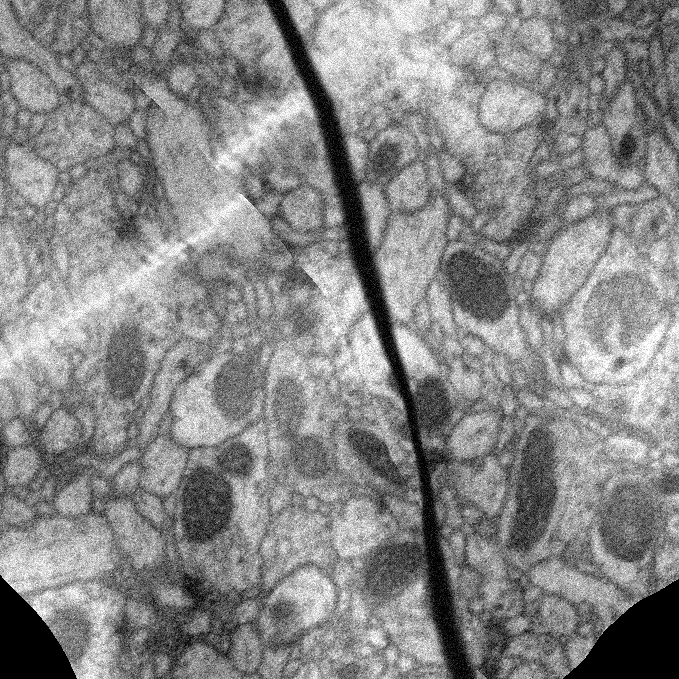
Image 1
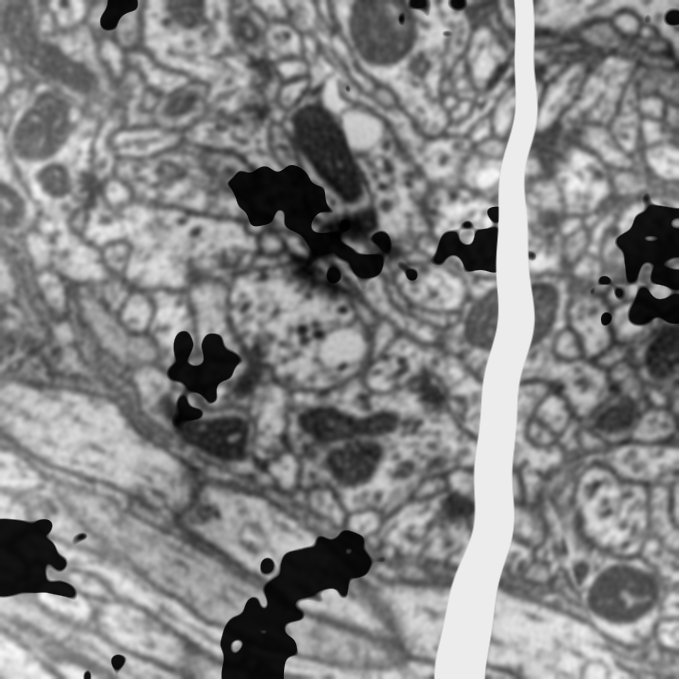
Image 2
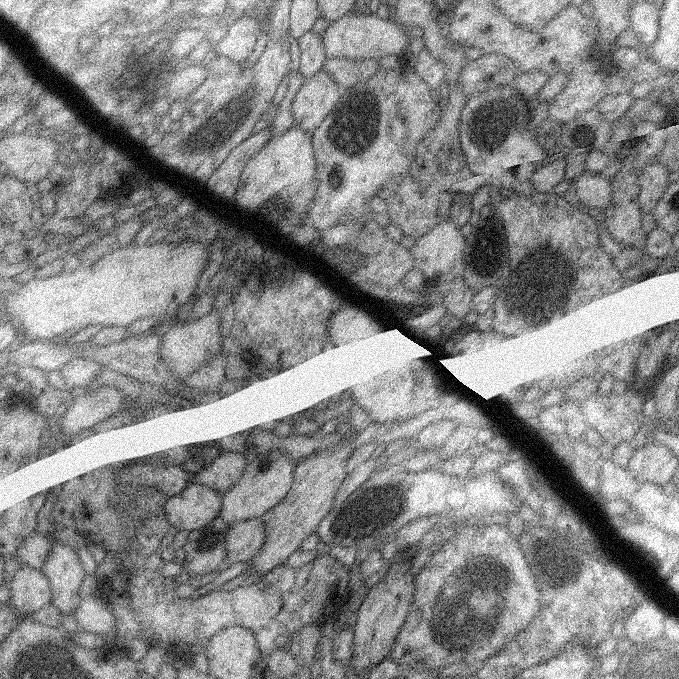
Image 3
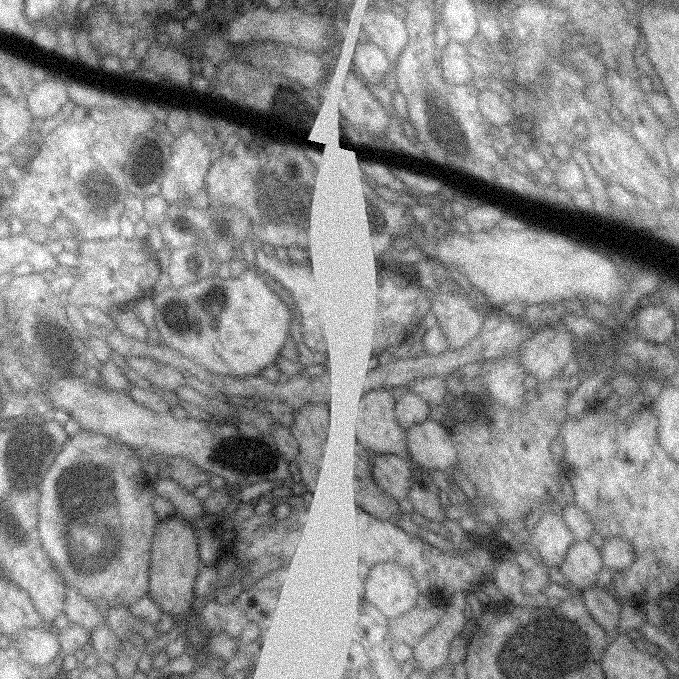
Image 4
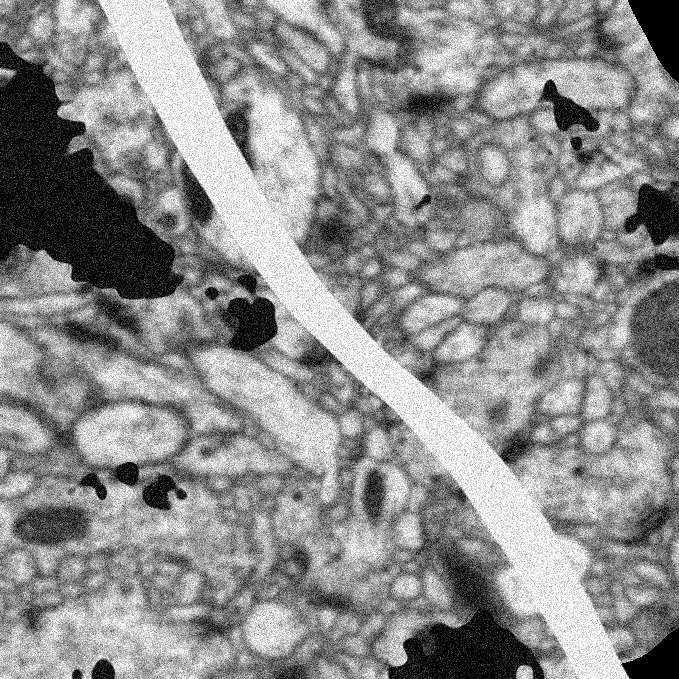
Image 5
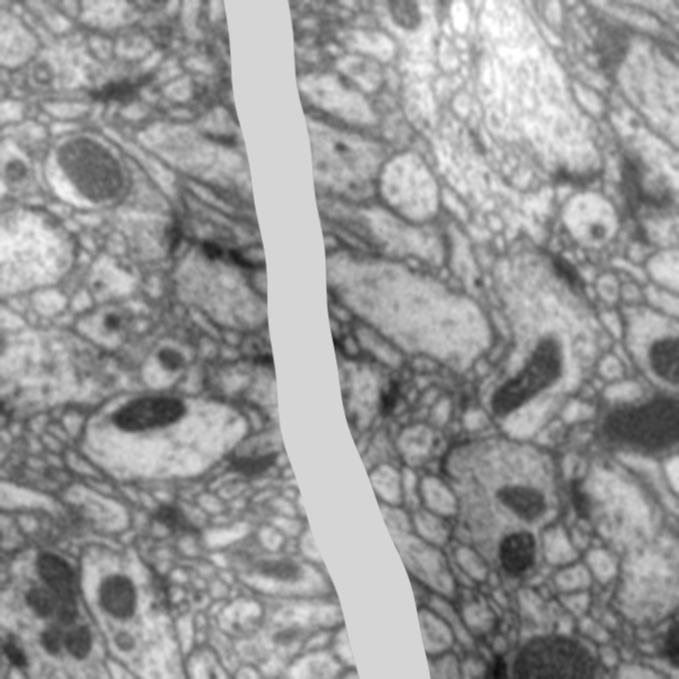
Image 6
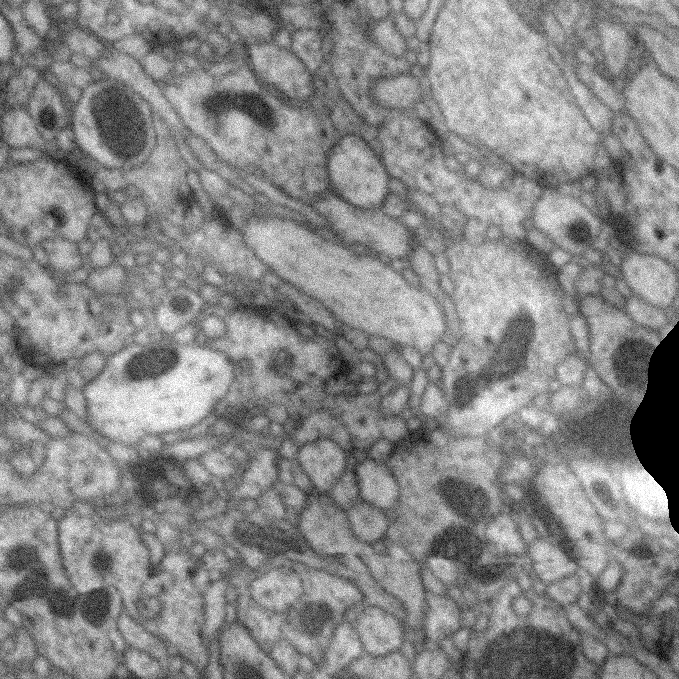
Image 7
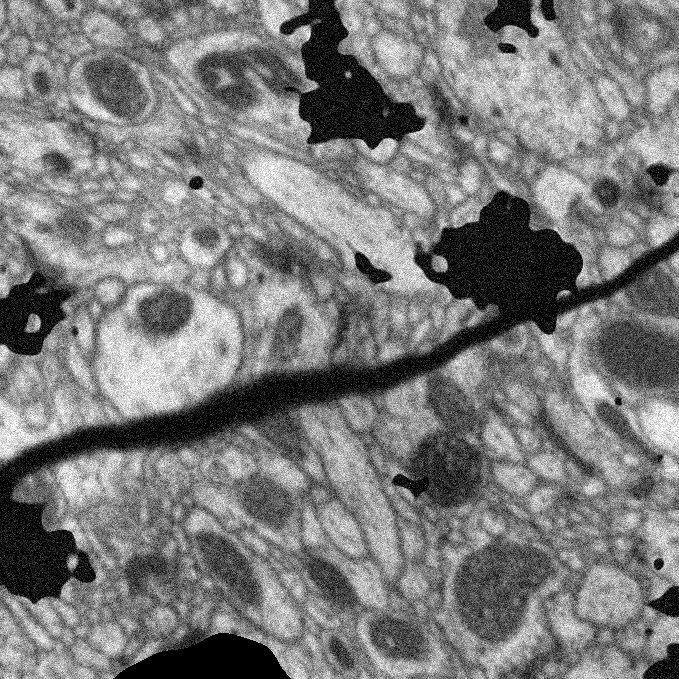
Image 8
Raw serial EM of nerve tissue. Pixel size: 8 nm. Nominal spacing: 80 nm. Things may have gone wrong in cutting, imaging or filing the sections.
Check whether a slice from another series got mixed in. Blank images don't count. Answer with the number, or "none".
2

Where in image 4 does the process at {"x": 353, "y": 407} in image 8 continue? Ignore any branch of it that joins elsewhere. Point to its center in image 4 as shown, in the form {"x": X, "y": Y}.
{"x": 391, "y": 474}

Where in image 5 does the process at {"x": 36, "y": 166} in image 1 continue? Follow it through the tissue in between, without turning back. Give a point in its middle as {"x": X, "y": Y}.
{"x": 273, "y": 629}

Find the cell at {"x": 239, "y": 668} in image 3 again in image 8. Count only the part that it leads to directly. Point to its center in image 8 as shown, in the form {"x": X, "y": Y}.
{"x": 340, "y": 527}

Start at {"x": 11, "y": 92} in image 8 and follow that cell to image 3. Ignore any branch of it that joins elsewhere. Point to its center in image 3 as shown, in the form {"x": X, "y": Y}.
{"x": 594, "y": 190}

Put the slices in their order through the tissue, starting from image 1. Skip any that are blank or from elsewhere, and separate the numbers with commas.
1, 3, 4, 5, 6, 7, 8

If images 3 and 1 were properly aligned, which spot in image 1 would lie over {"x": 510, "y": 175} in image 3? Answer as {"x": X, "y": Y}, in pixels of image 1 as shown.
{"x": 348, "y": 629}

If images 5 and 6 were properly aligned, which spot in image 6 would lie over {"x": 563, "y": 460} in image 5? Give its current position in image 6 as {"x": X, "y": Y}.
{"x": 607, "y": 525}

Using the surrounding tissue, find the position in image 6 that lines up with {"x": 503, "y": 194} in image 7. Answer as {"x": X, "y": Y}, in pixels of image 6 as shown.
{"x": 531, "y": 198}

